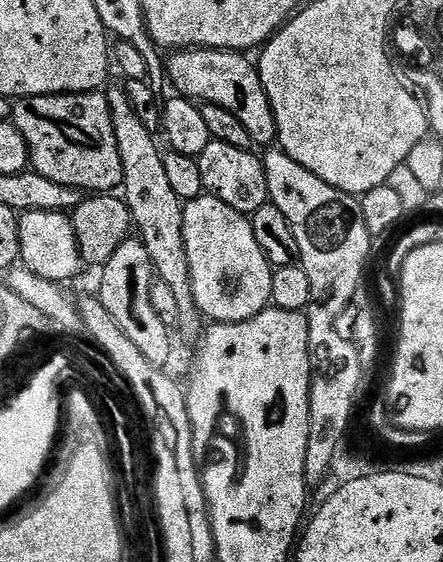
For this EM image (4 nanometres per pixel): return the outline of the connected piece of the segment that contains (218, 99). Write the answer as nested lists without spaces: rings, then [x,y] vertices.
[[[179,50],[170,53],[167,58],[167,82],[174,86],[180,97],[188,98],[198,104],[208,104],[226,109],[239,118],[239,123],[250,133],[250,138],[258,147],[269,148],[277,142],[277,125],[267,92],[261,83],[258,67],[248,62],[246,55],[232,50]]]

